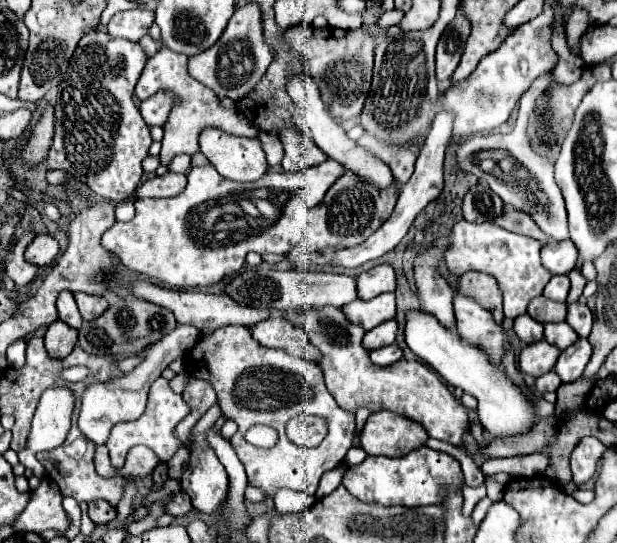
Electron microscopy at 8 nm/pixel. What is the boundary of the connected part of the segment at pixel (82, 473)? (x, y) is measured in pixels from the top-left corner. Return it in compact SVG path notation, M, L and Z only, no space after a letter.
M72 420L72 430L66 438L66 442L58 448L54 448L54 452L48 454L36 454L36 458L40 460L41 464L45 467L46 476L58 485L63 496L70 496L78 502L92 502L92 500L106 500L110 502L114 508L118 504L118 500L122 498L122 486L124 480L106 480L100 478L94 470L94 454L96 445L89 441L78 430L76 420Z

